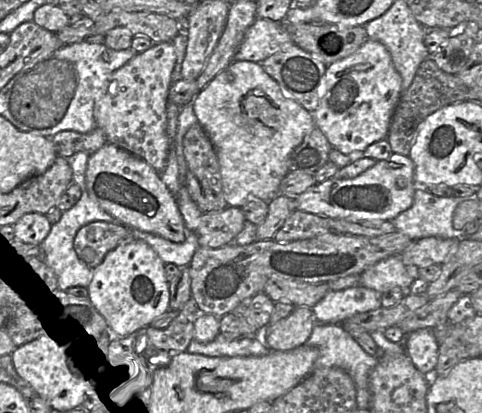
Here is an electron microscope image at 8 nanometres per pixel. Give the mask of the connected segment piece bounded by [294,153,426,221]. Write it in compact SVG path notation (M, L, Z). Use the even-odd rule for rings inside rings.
M393 153L355 178L336 179L333 177L313 185L294 198L295 210L349 221L392 221L412 206L416 189L426 190L426 186L416 184L414 178L415 165L412 159L409 156Z

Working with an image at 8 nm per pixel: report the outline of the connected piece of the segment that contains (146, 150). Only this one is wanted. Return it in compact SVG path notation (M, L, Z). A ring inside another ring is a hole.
M154 43L110 75L94 105L96 126L103 130L107 143L143 159L158 173L164 170L170 150L167 97L175 64L172 43Z

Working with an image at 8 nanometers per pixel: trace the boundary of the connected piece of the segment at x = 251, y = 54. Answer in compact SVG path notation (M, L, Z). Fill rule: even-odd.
M256 18L246 30L235 60L261 63L292 42L283 22L268 18Z

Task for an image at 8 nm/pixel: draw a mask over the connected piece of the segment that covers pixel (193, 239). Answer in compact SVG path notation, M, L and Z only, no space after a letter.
M133 228L127 229L135 239L146 242L164 264L171 263L180 268L188 267L195 251L199 247L197 236L193 231L186 231L186 237L183 242L174 243L148 232Z

